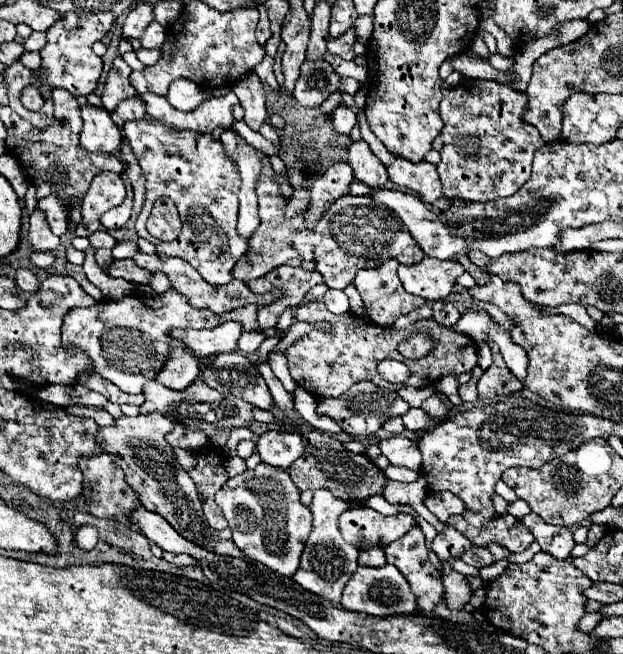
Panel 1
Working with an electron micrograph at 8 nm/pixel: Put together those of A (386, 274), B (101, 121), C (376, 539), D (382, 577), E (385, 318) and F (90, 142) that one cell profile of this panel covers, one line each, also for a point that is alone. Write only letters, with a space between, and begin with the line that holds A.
A E
B F
C
D

